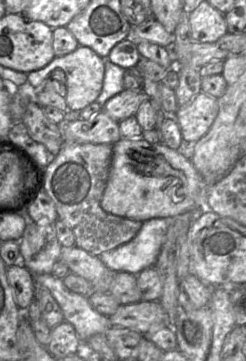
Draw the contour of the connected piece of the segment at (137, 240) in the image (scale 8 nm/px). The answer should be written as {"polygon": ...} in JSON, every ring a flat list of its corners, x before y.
{"polygon":[[152,218,143,221,135,237,129,242,98,257,114,272,139,274,144,269,155,266,164,242,169,219]]}

